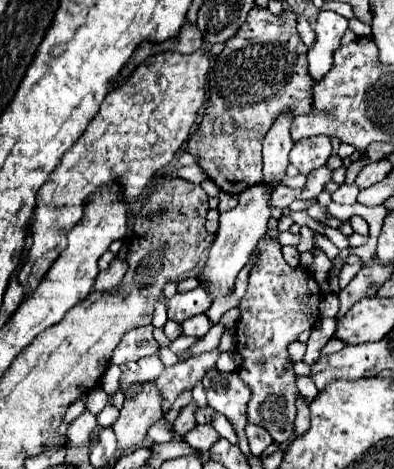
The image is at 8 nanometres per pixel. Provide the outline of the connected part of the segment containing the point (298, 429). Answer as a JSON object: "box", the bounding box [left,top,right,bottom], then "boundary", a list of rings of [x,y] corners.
{"box":[294,397,310,437],"boundary":[[[302,397],[296,401],[296,407],[298,407],[298,415],[294,421],[294,435],[300,437],[310,429],[310,411],[308,411],[308,405],[304,403]]]}

